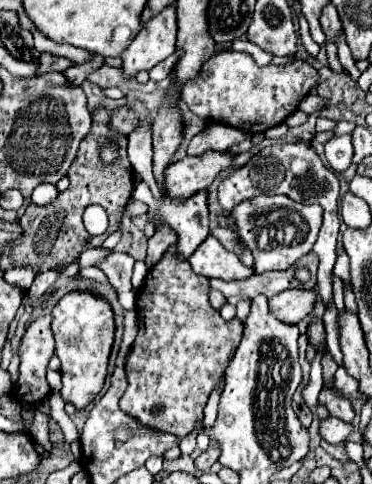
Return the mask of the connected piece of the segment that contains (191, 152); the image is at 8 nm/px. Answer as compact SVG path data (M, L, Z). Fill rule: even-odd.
M216 124L210 126L206 132L196 134L190 144L188 144L188 156L200 156L206 150L214 150L214 152L224 152L226 148L230 148L232 144L238 144L244 140L244 134L240 134L240 130L232 130L230 126L224 124Z

